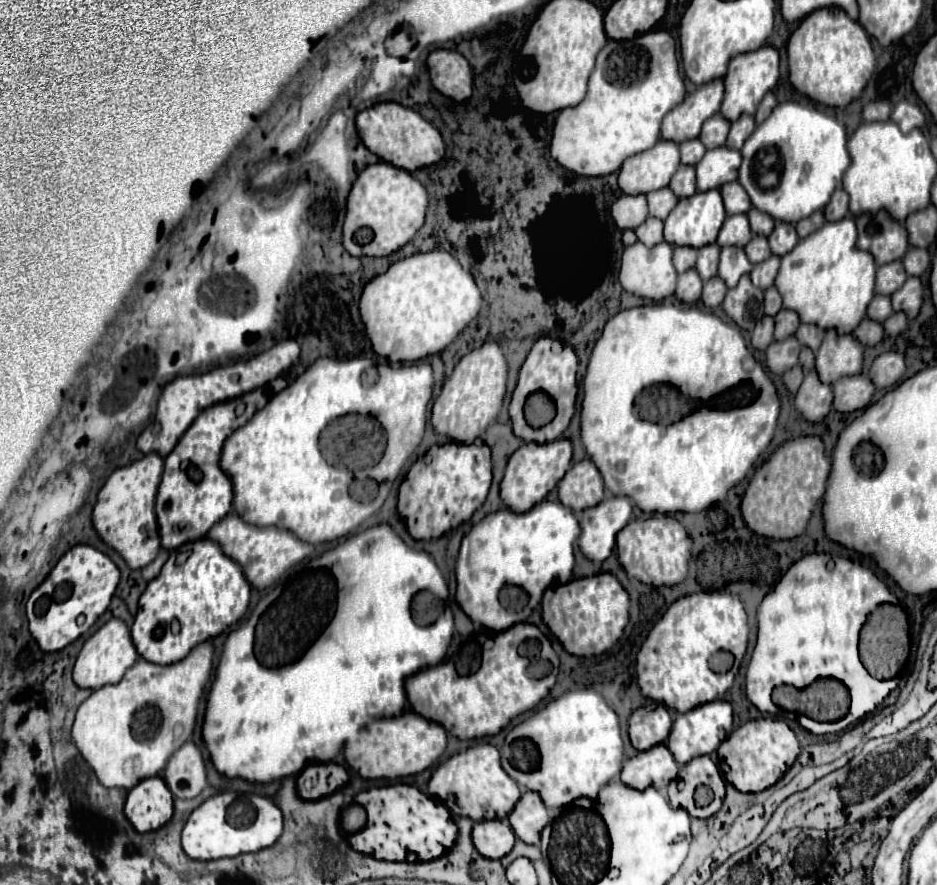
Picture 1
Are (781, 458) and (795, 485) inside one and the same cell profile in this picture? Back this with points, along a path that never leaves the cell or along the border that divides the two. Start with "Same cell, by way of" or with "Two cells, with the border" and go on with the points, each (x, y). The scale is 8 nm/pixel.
Same cell, by way of (790, 477)

